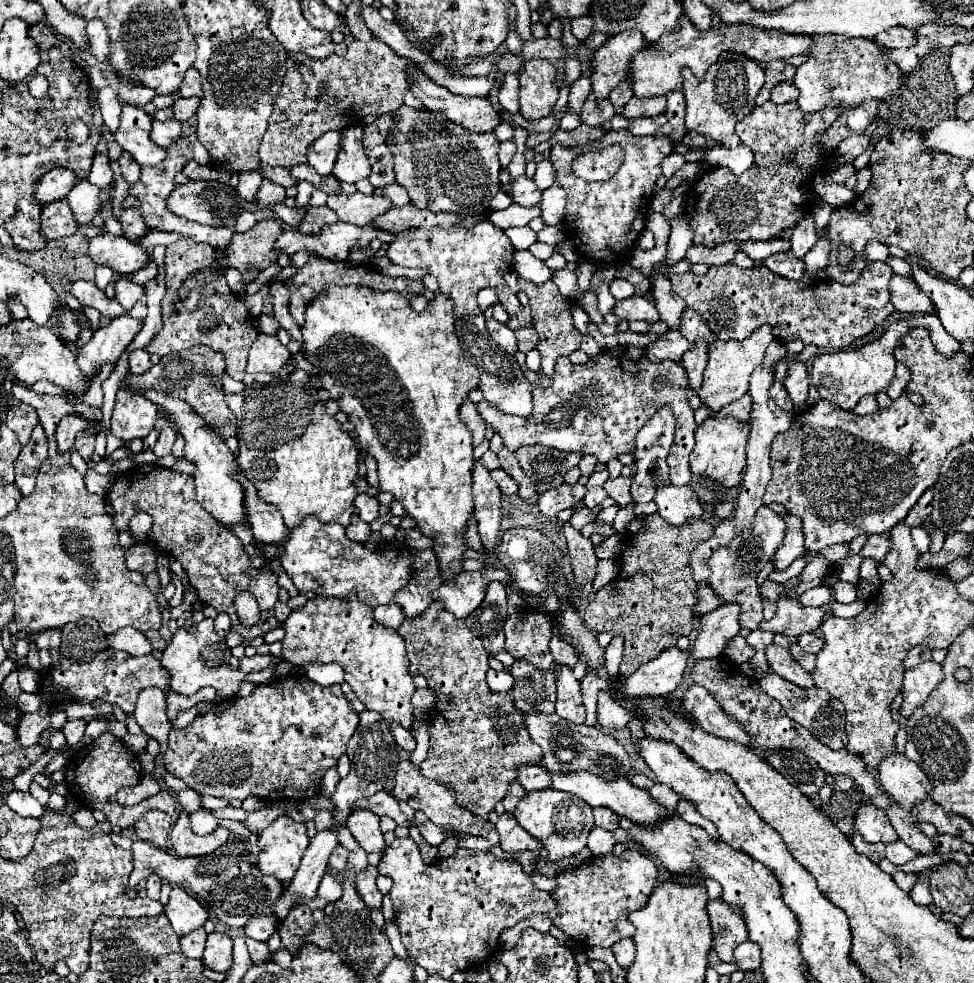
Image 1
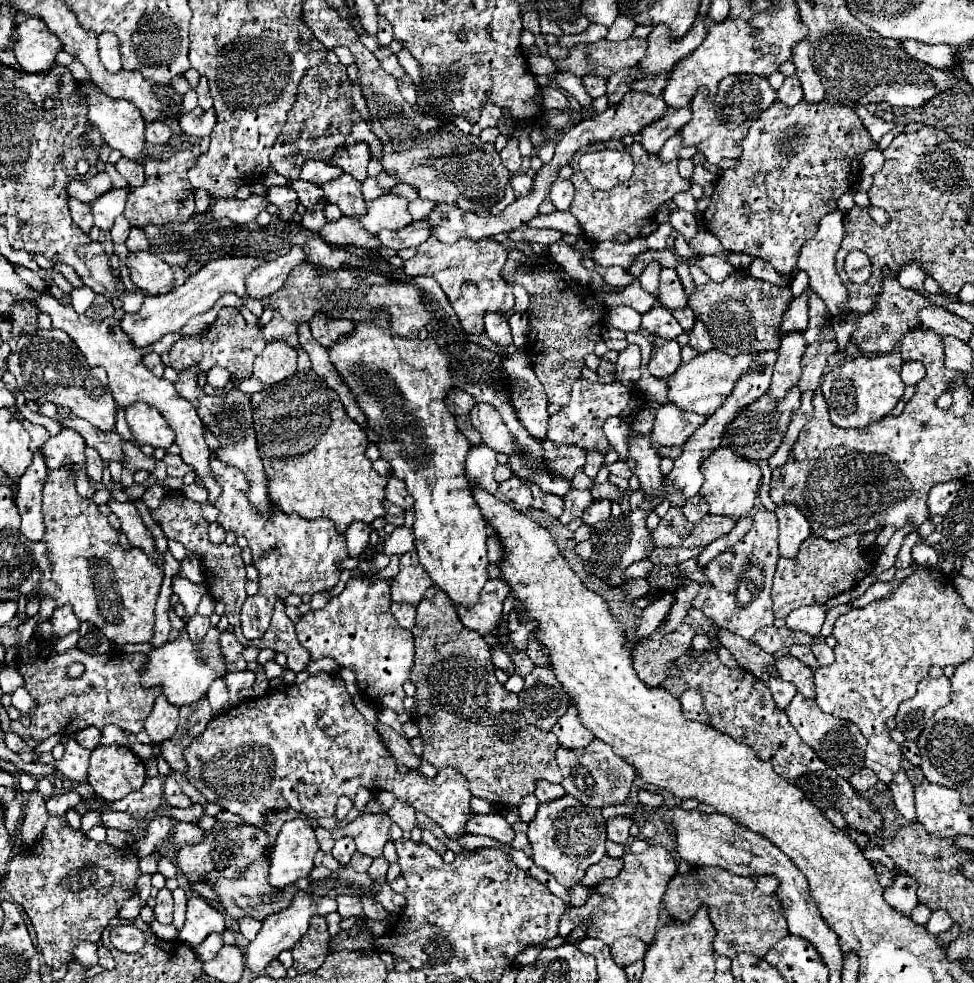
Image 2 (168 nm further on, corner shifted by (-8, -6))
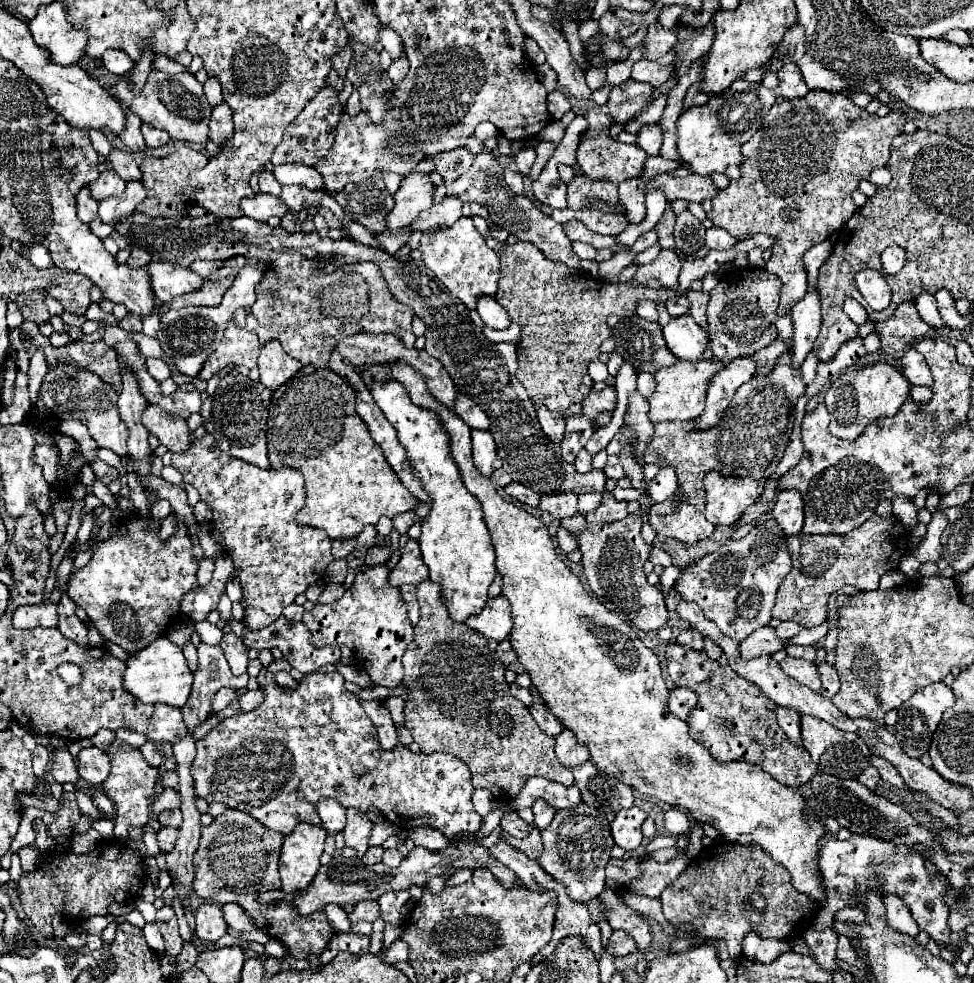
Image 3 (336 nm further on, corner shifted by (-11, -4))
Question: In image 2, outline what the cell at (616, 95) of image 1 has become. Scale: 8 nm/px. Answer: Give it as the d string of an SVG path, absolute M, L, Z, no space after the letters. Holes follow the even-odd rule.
M664 71L664 73L660 73L660 75L650 75L650 77L646 77L646 79L642 79L642 81L636 81L634 83L634 91L646 91L646 93L650 93L650 95L660 95L662 93L662 89L666 87L666 77L670 75L670 71Z

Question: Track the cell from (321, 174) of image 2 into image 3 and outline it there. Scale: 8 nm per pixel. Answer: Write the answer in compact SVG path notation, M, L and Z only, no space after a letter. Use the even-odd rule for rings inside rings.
M287 163L275 167L275 177L281 185L303 185L307 189L323 189L321 175L315 167L307 167L301 163Z

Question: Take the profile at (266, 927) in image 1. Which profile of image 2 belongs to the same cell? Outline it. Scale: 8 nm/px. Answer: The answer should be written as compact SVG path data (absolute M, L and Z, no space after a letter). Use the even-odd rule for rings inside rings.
M242 917L242 919L238 919L238 929L240 929L240 933L248 941L252 941L258 935L258 931L262 929L262 923L260 921L254 921L254 917Z

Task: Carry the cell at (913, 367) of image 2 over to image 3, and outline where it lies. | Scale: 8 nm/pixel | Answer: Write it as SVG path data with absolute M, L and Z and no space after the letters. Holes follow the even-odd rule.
M907 349L901 357L901 371L907 377L909 383L913 385L931 385L933 377L931 377L931 369L925 361L925 357L921 357L917 351Z

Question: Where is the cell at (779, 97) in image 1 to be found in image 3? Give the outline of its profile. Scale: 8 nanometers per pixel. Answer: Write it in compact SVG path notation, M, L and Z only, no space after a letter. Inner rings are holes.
M795 63L781 67L777 77L779 77L779 89L781 89L783 99L797 99L797 97L803 97L809 93L809 89L805 87L805 81L803 81L803 75Z

